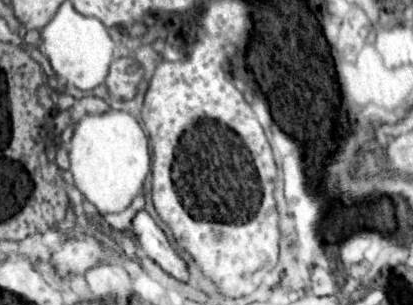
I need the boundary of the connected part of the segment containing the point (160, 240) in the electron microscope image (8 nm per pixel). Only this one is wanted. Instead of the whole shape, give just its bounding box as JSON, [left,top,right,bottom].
[133,211,189,281]

